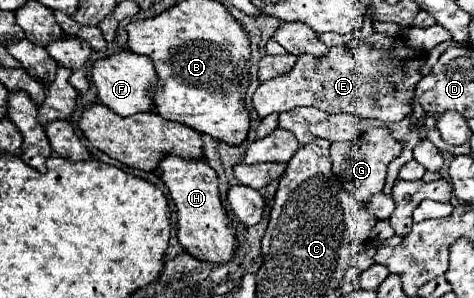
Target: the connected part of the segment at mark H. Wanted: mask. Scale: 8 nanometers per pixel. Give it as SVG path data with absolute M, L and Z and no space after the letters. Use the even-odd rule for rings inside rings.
M163 155L163 159L157 165L157 173L161 181L167 185L177 209L177 237L181 247L189 255L203 261L229 261L235 249L235 229L219 199L217 173L201 159L183 159L177 155Z

